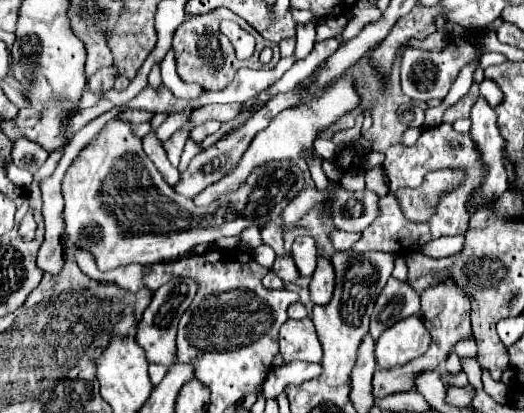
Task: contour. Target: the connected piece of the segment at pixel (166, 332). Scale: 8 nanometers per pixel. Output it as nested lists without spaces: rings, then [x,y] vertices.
[[[172,278],[170,282],[166,282],[164,286],[160,286],[154,296],[150,306],[146,308],[142,322],[138,324],[138,344],[144,348],[146,358],[150,364],[164,364],[164,366],[172,366],[174,362],[174,334],[178,328],[178,318],[184,314],[186,306],[190,306],[190,302],[194,300],[198,286],[194,284],[194,280],[190,278]]]

